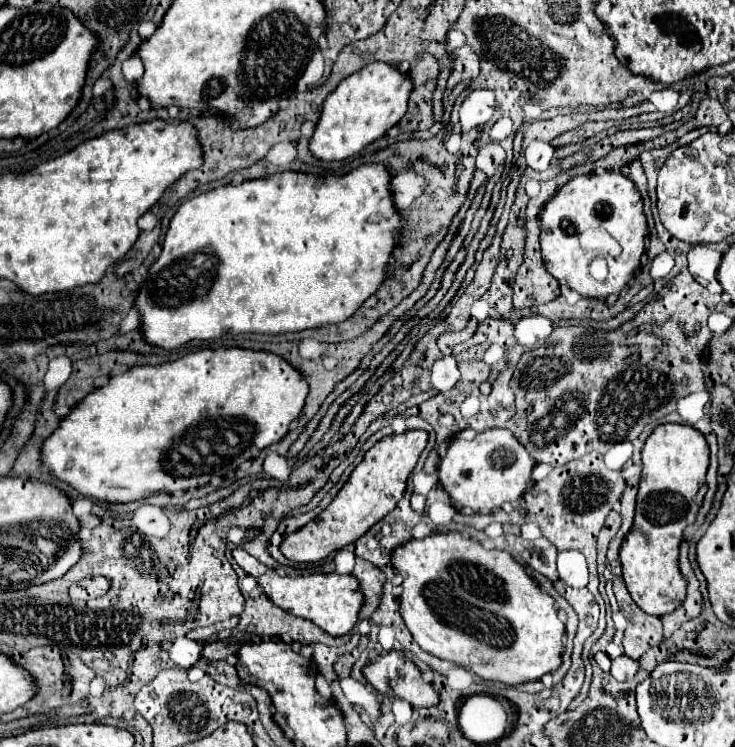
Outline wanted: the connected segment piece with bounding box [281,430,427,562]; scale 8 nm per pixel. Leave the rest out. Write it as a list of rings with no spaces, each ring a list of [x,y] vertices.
[[[407,430],[403,434],[385,436],[375,446],[371,446],[365,452],[363,460],[351,472],[345,486],[337,492],[333,502],[305,528],[299,528],[287,534],[287,538],[283,538],[281,542],[283,556],[293,562],[317,562],[361,538],[401,500],[407,486],[407,478],[415,468],[417,458],[423,452],[425,444],[427,444],[425,430]]]

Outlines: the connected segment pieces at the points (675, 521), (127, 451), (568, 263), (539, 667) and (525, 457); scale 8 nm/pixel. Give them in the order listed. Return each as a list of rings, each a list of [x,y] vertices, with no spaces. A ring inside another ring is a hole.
[[[661,424],[647,438],[647,442],[641,450],[641,458],[643,458],[643,470],[641,470],[639,492],[637,492],[635,520],[633,520],[629,534],[625,536],[625,540],[621,544],[619,560],[623,566],[625,586],[633,598],[633,602],[651,616],[663,616],[663,614],[673,612],[685,600],[687,582],[683,580],[683,576],[679,572],[679,562],[677,562],[679,542],[681,542],[683,530],[695,522],[697,510],[707,492],[705,472],[709,466],[709,446],[707,446],[705,436],[693,426]]]
[[[217,348],[217,350],[197,350],[191,352],[175,362],[167,362],[161,366],[135,366],[123,374],[111,376],[109,382],[91,394],[87,394],[83,400],[75,404],[75,408],[61,420],[59,428],[43,442],[41,448],[41,462],[57,476],[59,480],[67,482],[71,488],[75,488],[79,494],[101,500],[101,502],[133,502],[147,498],[157,492],[173,494],[177,490],[189,490],[197,486],[205,486],[213,476],[225,476],[227,470],[235,470],[241,460],[251,460],[255,454],[259,454],[269,444],[279,442],[287,434],[287,426],[301,414],[301,408],[305,404],[309,386],[303,380],[303,376],[289,366],[283,358],[269,354],[269,352],[255,352],[255,350],[243,350],[243,348]]]
[[[603,172],[603,174],[589,174],[589,176],[573,176],[573,178],[571,178],[571,180],[569,180],[569,182],[565,184],[565,186],[561,186],[561,188],[559,188],[559,190],[555,192],[555,196],[553,196],[553,198],[551,198],[551,200],[549,200],[549,202],[547,202],[545,206],[543,206],[543,214],[541,214],[541,234],[539,234],[539,242],[541,242],[541,258],[543,258],[543,264],[545,264],[545,268],[547,268],[547,272],[549,272],[549,274],[551,274],[553,278],[557,278],[557,282],[559,282],[559,284],[563,284],[563,286],[569,286],[571,290],[575,290],[575,292],[579,292],[579,294],[581,294],[581,296],[585,296],[585,298],[599,298],[599,296],[601,296],[601,298],[605,298],[605,296],[609,296],[609,294],[619,294],[619,292],[621,292],[623,288],[627,288],[627,284],[631,282],[631,278],[633,278],[633,272],[635,272],[635,270],[639,268],[639,258],[641,258],[641,254],[645,252],[645,248],[643,248],[643,240],[645,240],[645,234],[647,234],[647,218],[645,218],[645,214],[643,214],[643,204],[641,204],[641,196],[639,196],[639,192],[637,192],[637,188],[635,188],[635,184],[633,184],[633,182],[631,182],[631,180],[627,178],[627,176],[623,176],[623,174],[615,174],[615,172]],[[589,228],[603,228],[603,230],[607,230],[607,232],[609,232],[609,234],[611,234],[611,236],[613,236],[613,238],[615,238],[615,240],[619,242],[619,246],[621,246],[621,254],[617,256],[617,260],[615,260],[615,256],[613,256],[613,258],[607,258],[607,260],[611,262],[611,264],[609,264],[609,262],[607,262],[607,260],[605,260],[603,256],[595,256],[595,258],[593,258],[593,254],[589,254],[589,252],[585,252],[585,250],[581,248],[581,244],[579,244],[579,234],[581,234],[583,230],[589,230]],[[599,262],[607,262],[607,266],[609,266],[609,274],[607,274],[607,278],[605,278],[603,282],[599,282],[599,280],[593,280],[593,276],[589,274],[589,272],[599,272]],[[592,263],[596,263],[596,266],[590,269],[590,265]]]
[[[449,530],[449,532],[433,532],[429,536],[425,536],[423,540],[409,540],[401,546],[397,546],[393,552],[391,552],[391,564],[395,568],[397,574],[403,576],[403,592],[399,596],[399,614],[405,622],[405,626],[409,628],[409,632],[413,634],[413,640],[431,656],[437,656],[441,660],[449,660],[449,662],[455,662],[459,666],[465,666],[469,670],[477,670],[477,674],[483,678],[483,680],[499,680],[499,682],[505,682],[509,686],[515,686],[515,684],[523,684],[523,682],[531,682],[531,680],[539,680],[543,674],[549,674],[553,670],[557,670],[561,666],[561,650],[563,650],[563,634],[565,634],[565,626],[563,622],[557,618],[557,610],[555,610],[555,600],[541,592],[541,588],[535,584],[535,580],[525,572],[525,568],[505,550],[487,550],[483,548],[479,542],[473,542],[473,540],[467,540],[463,538],[459,532],[455,530]],[[477,656],[483,660],[481,666],[475,666],[471,662],[471,658]]]
[[[491,428],[483,430],[473,440],[455,440],[441,458],[437,474],[455,506],[467,506],[473,512],[489,514],[499,510],[503,502],[521,498],[531,480],[533,466],[533,458],[509,430]]]

